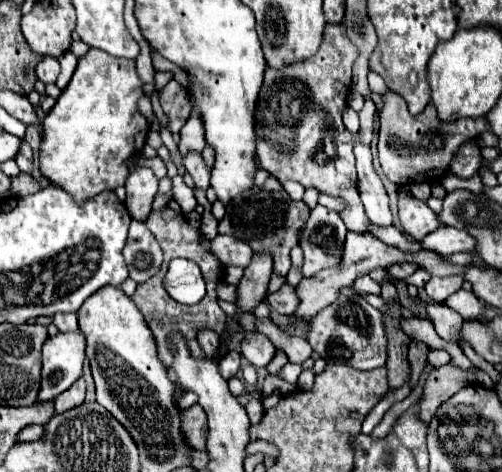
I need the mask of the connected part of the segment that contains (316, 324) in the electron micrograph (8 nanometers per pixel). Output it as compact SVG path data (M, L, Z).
M342 294L334 304L330 304L330 308L312 318L308 342L328 364L348 364L356 370L380 368L388 358L388 338L382 312L360 296Z

